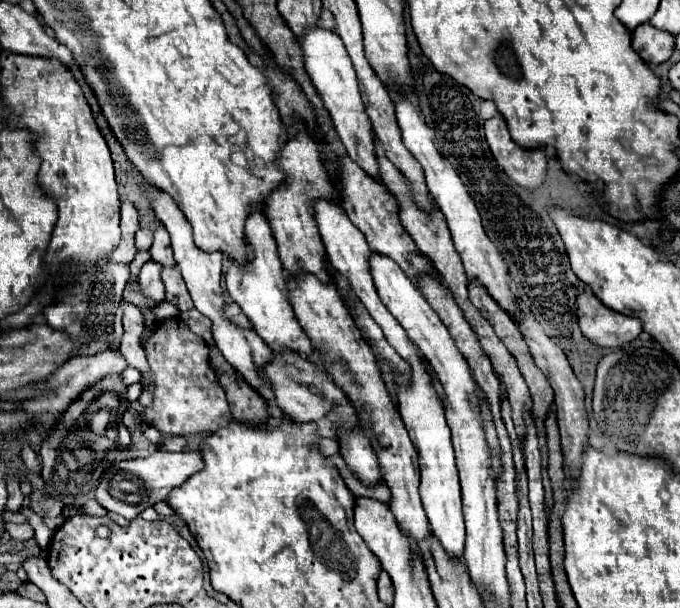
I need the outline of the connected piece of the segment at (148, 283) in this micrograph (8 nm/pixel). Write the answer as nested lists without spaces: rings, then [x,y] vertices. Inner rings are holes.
[[[148,260],[148,262],[142,266],[142,270],[140,270],[140,280],[138,280],[140,292],[144,294],[144,298],[150,298],[150,300],[154,300],[154,302],[164,300],[164,284],[162,284],[162,280],[160,280],[160,270],[162,270],[160,264]]]

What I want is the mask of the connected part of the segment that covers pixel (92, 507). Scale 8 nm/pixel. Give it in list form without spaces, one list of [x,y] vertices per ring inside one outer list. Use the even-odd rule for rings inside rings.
[[[88,498],[88,500],[80,506],[78,514],[86,514],[86,516],[106,516],[106,510],[104,510],[94,498]]]

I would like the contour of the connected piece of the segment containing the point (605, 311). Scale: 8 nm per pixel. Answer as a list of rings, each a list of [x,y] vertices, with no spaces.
[[[580,294],[576,298],[576,308],[582,334],[602,348],[622,346],[642,332],[642,322],[638,318],[610,310],[594,294]]]

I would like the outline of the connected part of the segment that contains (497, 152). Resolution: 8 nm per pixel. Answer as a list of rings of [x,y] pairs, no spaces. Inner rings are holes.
[[[502,114],[486,120],[484,124],[486,142],[498,162],[498,166],[524,188],[538,188],[546,176],[546,154],[544,148],[522,148],[518,146],[508,132],[506,120]]]

